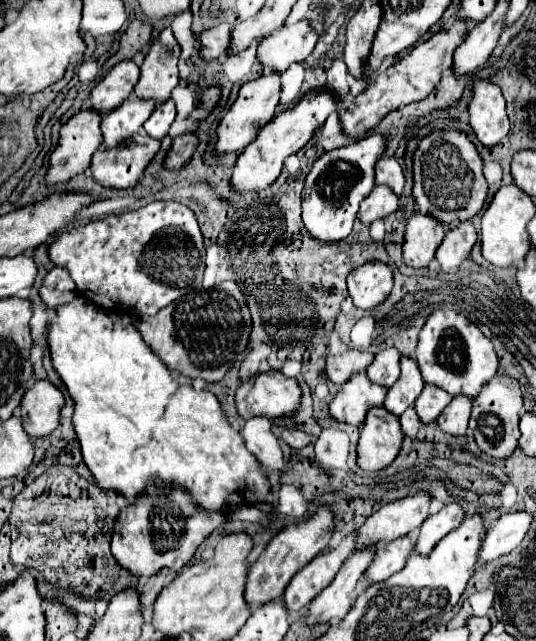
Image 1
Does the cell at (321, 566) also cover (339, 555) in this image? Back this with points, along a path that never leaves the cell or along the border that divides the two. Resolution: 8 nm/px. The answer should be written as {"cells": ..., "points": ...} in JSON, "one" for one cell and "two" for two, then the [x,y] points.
{"cells":"one","points":[[321,563]]}

